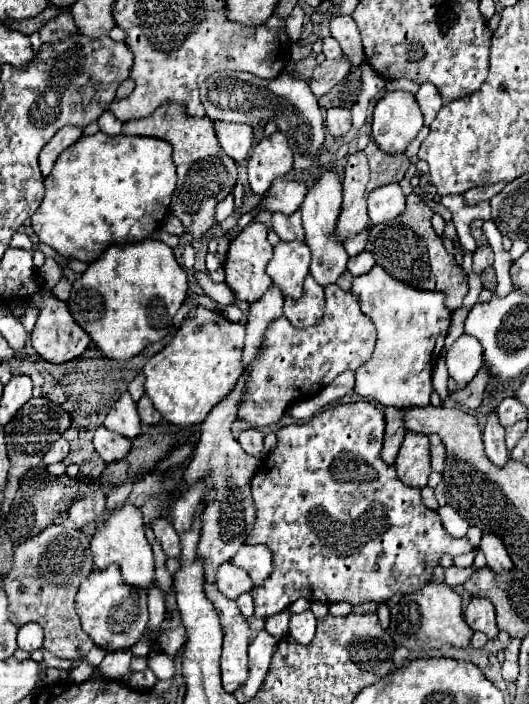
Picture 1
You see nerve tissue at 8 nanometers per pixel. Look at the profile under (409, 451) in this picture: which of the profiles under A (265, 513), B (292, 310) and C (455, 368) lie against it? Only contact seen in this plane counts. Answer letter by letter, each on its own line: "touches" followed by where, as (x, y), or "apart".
A: touches (402, 481)
B: apart
C: apart

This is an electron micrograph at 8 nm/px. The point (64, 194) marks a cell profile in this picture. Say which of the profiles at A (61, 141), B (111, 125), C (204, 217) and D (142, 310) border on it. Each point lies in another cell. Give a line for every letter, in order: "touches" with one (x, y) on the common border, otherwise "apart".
A: touches (60, 153)
B: touches (109, 133)
C: touches (172, 155)
D: touches (117, 243)

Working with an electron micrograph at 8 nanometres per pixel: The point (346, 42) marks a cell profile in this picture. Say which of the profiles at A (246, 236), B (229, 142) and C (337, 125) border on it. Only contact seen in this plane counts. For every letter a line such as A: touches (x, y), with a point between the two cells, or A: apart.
A: apart
B: apart
C: apart

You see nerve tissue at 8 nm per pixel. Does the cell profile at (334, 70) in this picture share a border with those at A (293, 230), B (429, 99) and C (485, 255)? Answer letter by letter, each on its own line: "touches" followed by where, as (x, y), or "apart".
A: apart
B: apart
C: apart

